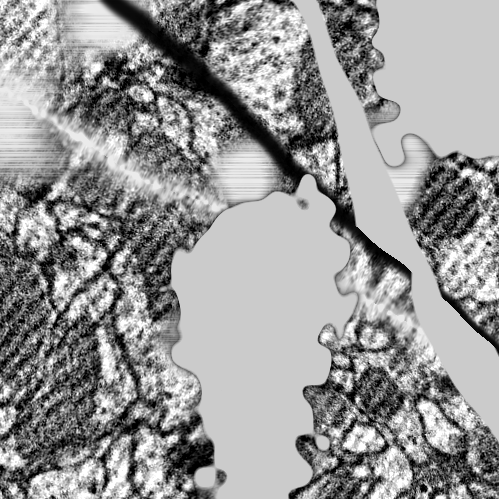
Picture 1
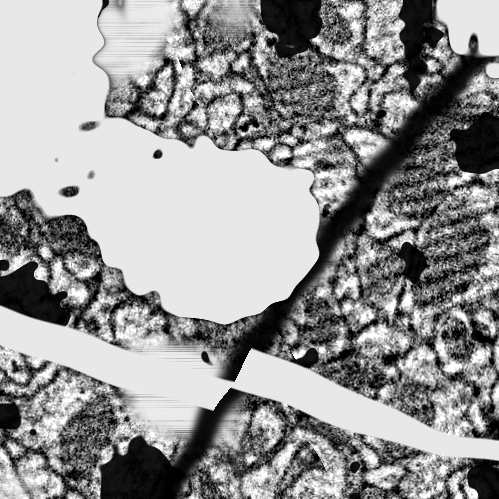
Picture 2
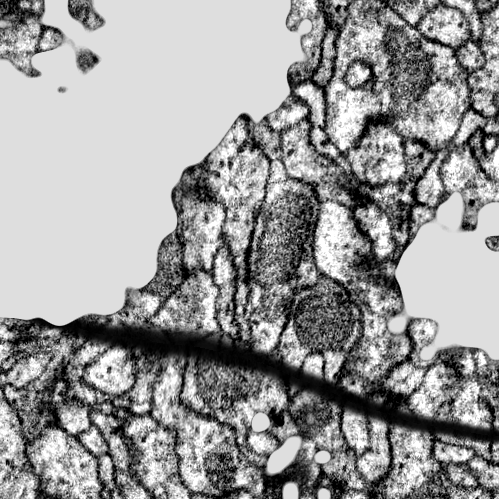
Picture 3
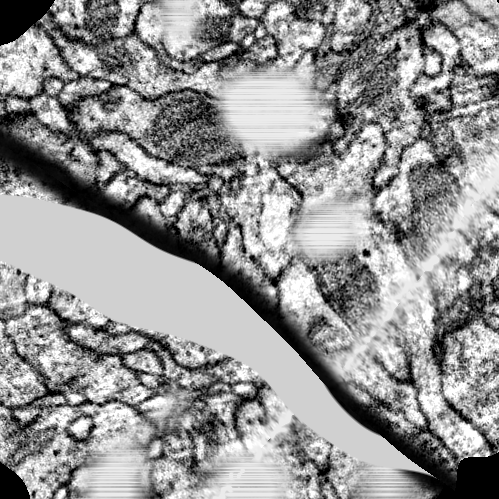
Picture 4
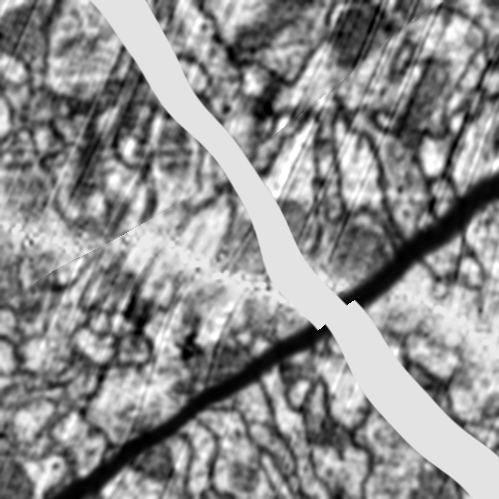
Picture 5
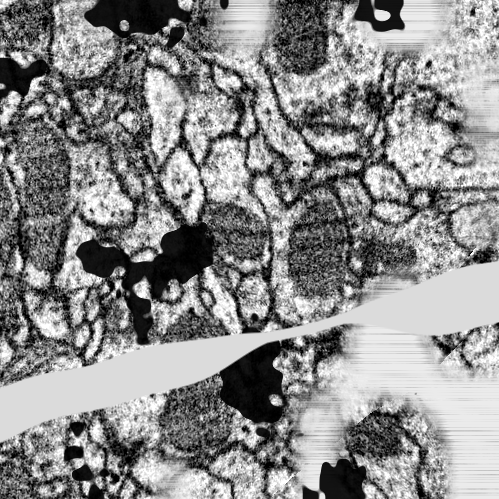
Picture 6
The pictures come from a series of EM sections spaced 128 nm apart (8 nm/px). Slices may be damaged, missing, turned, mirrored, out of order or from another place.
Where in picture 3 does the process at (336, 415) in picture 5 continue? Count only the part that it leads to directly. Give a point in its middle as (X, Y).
(355, 426)

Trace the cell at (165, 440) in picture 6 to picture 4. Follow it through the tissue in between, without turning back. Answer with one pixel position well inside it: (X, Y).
(192, 129)

